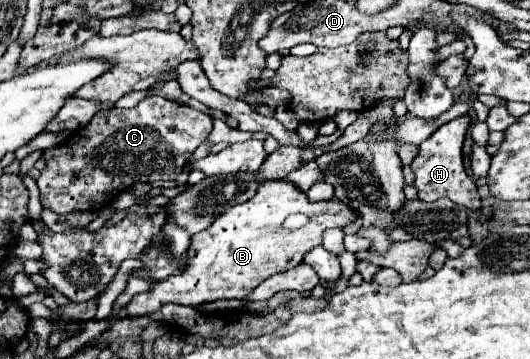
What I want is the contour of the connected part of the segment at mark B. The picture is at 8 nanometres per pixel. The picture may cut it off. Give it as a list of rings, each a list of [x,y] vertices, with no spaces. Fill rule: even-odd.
[[[264,181],[258,187],[258,191],[256,191],[256,195],[252,199],[248,199],[246,203],[236,205],[236,207],[228,209],[226,213],[218,215],[216,221],[208,229],[204,229],[204,231],[194,235],[194,255],[190,255],[188,267],[186,267],[186,271],[182,275],[168,277],[164,281],[152,281],[150,275],[146,275],[146,269],[132,271],[130,275],[138,275],[138,277],[146,279],[150,283],[150,289],[140,293],[140,295],[136,295],[122,309],[126,311],[128,317],[134,317],[134,315],[150,315],[154,311],[160,311],[160,307],[164,307],[166,303],[200,307],[204,303],[218,301],[218,299],[244,299],[256,285],[260,285],[270,275],[282,273],[282,271],[288,271],[288,269],[300,265],[304,253],[322,243],[324,229],[330,229],[330,227],[342,229],[352,219],[354,219],[354,213],[350,211],[350,207],[340,203],[340,201],[310,203],[308,197],[298,187],[294,187],[292,183],[286,183],[286,181]],[[290,215],[306,215],[308,221],[302,227],[288,227],[286,219]]]

